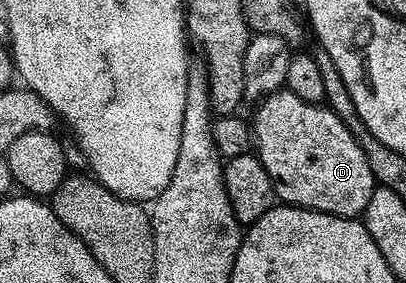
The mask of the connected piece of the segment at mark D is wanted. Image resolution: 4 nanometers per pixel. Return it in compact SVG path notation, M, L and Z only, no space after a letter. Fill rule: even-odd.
M278 91L268 94L258 105L261 106L258 107L257 114L254 115L253 121L251 117L251 137L255 142L256 157L261 160L263 167L267 171L267 175L273 180L273 192L276 200L287 205L296 205L299 209L313 209L317 213L330 213L336 217L360 218L367 207L367 199L371 199L371 195L375 188L373 172L371 171L371 163L367 161L367 155L363 151L363 147L357 142L353 132L343 123L343 119L339 119L337 112L329 108L328 104L322 103L316 105L310 101L299 99L299 95L295 95L288 91Z

